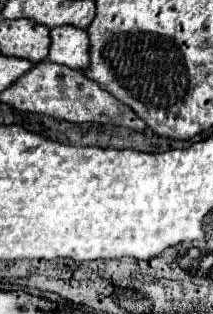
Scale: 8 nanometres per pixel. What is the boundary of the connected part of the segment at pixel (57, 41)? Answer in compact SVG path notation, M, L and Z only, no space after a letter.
M64 25L50 31L50 55L48 61L66 65L76 71L86 71L90 67L90 39L82 29Z

